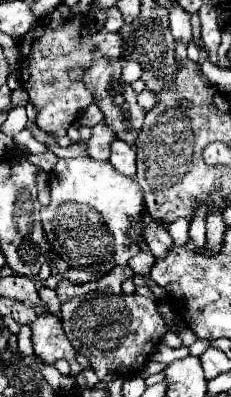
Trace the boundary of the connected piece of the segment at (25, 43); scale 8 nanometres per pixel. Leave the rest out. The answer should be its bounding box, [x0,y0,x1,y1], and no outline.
[20,19,122,137]

